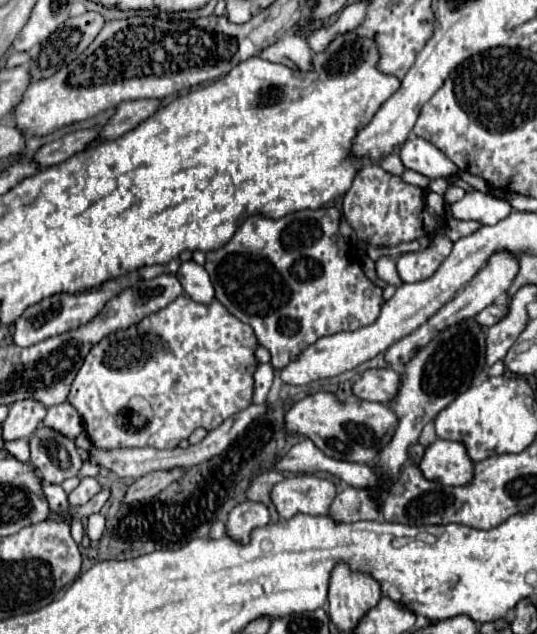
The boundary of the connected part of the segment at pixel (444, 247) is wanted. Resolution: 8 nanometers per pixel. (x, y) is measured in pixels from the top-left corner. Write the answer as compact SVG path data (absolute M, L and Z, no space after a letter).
M436 233L432 237L430 247L418 253L406 253L398 259L400 279L404 283L416 283L432 277L450 251L452 251L452 241L446 237L446 233Z

